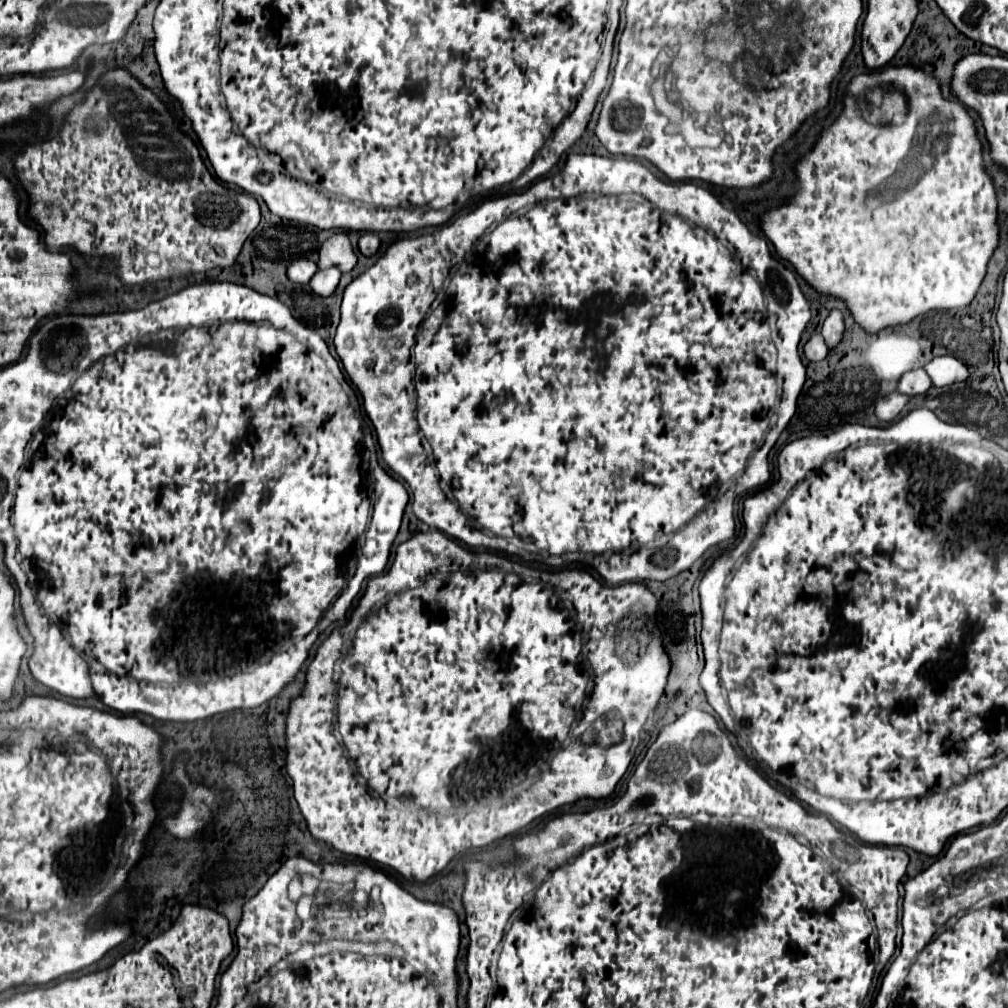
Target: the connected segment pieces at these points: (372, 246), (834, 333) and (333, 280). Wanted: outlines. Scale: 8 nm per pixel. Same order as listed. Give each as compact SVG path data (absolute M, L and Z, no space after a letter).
M364 233L358 241L358 249L362 255L374 255L380 248L380 239L376 233Z
M832 309L822 327L822 335L824 335L828 347L838 345L842 339L842 333L844 333L844 315L842 315L842 311Z
M330 267L330 269L320 269L316 275L314 275L314 279L310 281L310 287L312 287L312 291L314 293L318 293L318 295L322 295L322 297L328 297L328 295L332 295L334 293L334 289L336 289L336 285L338 285L338 281L340 281L340 271L338 269L334 269L334 267Z

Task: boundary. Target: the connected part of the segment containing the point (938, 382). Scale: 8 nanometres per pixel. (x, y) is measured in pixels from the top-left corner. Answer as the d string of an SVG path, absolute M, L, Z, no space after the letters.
M942 355L942 357L932 359L930 363L924 365L924 371L930 375L934 387L952 385L952 383L964 381L968 377L966 365L952 355Z

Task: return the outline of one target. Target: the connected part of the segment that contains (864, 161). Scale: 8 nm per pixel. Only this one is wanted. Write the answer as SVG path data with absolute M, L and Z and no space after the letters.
M904 65L904 67L886 67L882 71L870 73L870 75L860 75L850 83L850 91L866 91L872 87L880 87L880 89L898 89L906 95L908 101L908 113L904 123L900 125L892 125L892 123L884 123L884 125L874 125L870 121L864 121L864 117L858 111L858 99L856 97L848 97L846 105L844 105L844 115L840 115L836 119L836 123L832 127L828 127L820 141L816 143L814 151L808 153L796 167L796 175L800 181L796 199L790 201L788 205L768 211L762 217L762 229L768 235L768 239L774 243L778 255L782 259L788 259L796 271L818 291L824 295L834 295L834 297L842 297L846 301L846 307L852 311L854 319L858 325L862 325L868 333L876 333L884 327L892 327L892 325L900 325L900 323L908 323L912 321L916 315L932 311L932 309L954 309L954 307L966 307L984 275L986 275L986 265L998 245L998 225L996 225L996 191L992 185L992 179L986 175L984 171L984 157L982 157L982 147L980 141L976 137L976 129L972 125L970 115L966 113L966 109L958 103L958 101L948 101L942 97L940 87L936 83L936 79L924 75L922 71Z

